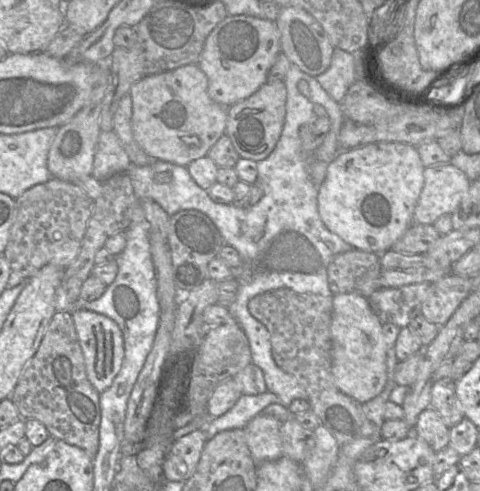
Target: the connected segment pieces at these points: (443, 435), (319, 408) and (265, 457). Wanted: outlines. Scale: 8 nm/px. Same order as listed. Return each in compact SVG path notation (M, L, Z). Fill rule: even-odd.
M432 407L419 415L413 434L426 441L435 452L449 446L450 428Z
M279 288L254 296L248 302L248 309L269 331L276 364L294 375L305 388L310 410L337 439L339 447L359 438L364 422L363 403L341 392L334 383L331 371L333 295L298 293L289 288Z
M260 413L244 427L248 447L257 464L285 455L281 424L274 416Z

